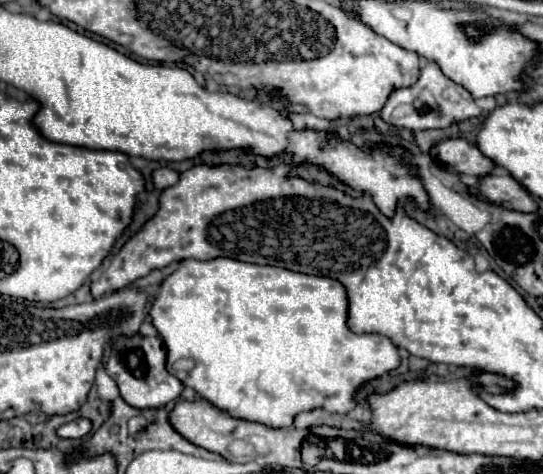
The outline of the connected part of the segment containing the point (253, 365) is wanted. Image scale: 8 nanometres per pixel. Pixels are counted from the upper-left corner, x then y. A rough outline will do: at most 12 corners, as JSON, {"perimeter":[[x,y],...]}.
{"perimeter":[[183,259],[151,323],[217,409],[347,415],[397,347],[329,277]]}

